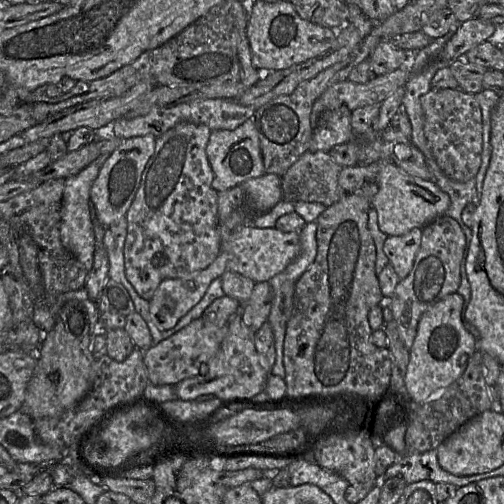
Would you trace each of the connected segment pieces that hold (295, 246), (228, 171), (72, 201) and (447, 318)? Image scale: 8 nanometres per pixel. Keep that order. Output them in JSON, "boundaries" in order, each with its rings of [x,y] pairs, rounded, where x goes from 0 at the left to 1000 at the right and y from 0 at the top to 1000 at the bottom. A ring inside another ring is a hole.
{"boundaries":[[[[484,446],[452,468],[450,536],[470,540],[508,562],[534,558],[560,540],[593,500],[593,460],[563,460],[546,450],[512,452]]],[[[490,236],[464,258],[421,258],[409,304],[423,339],[421,371],[431,381],[474,369],[492,355],[528,343],[522,329],[514,272],[502,236]]],[[[200,310],[155,345],[129,355],[129,373],[121,409],[119,472],[127,490],[167,528],[177,540],[183,534],[188,496],[188,468],[181,437],[179,377],[185,361],[194,351],[200,327],[214,310]]],[[[909,579],[891,583],[845,617],[831,635],[804,744],[806,780],[821,808],[901,760],[921,740],[931,710],[944,696],[942,671],[917,643],[919,599],[919,589]]]]}

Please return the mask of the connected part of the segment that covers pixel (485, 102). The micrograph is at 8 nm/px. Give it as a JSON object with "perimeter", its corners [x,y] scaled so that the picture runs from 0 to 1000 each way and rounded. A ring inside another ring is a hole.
{"perimeter":[[[958,177],[950,185],[940,188],[946,202],[952,208],[956,224],[956,250],[958,250],[958,292],[954,304],[954,327],[950,339],[942,351],[944,377],[948,391],[952,393],[956,383],[958,359],[970,331],[974,313],[974,288],[972,288],[972,266],[974,266],[974,222],[990,200],[990,188],[972,179]]]}

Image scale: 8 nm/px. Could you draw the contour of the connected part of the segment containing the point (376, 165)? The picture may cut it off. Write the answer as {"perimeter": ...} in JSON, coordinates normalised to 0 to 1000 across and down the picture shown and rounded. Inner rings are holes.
{"perimeter":[[[754,313],[732,325],[708,325],[704,329],[683,329],[671,347],[671,365],[687,383],[698,383],[714,373],[720,363],[740,359],[750,367],[750,381],[738,393],[736,411],[750,429],[752,454],[770,468],[796,468],[821,452],[839,452],[865,433],[883,427],[893,409],[893,391],[879,381],[859,359],[839,357],[817,349],[798,333],[786,329],[774,313]]]}

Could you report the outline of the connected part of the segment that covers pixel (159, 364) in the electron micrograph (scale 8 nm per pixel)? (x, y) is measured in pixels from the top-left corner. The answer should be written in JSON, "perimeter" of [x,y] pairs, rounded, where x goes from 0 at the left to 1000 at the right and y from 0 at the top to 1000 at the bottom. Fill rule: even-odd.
{"perimeter":[[[397,629],[345,665],[310,685],[302,685],[284,698],[296,760],[310,766],[345,766],[371,750],[407,742],[411,720],[433,698],[448,659],[448,645],[433,649]]]}

